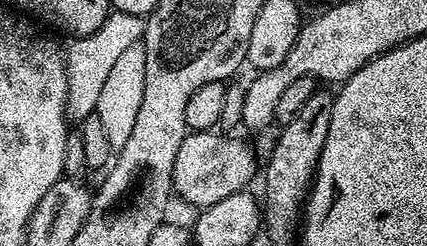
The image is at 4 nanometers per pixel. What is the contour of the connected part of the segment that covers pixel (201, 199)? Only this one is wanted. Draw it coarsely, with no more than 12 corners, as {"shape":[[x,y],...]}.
{"shape":[[190,132],[172,190],[205,208],[246,190],[260,162],[244,143]]}

